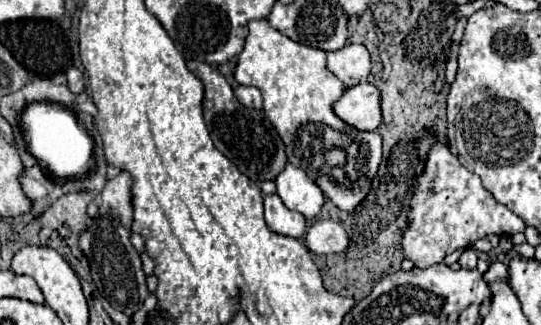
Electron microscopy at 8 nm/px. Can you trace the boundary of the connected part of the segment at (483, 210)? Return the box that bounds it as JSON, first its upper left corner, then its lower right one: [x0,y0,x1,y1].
[399,137,525,269]

